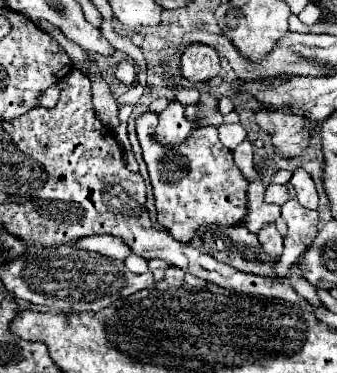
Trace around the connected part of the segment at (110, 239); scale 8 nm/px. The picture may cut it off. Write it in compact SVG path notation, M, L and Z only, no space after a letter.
M113 235L83 237L83 239L79 239L79 247L87 249L87 251L95 251L95 253L111 257L111 259L119 259L119 261L125 261L133 253L133 251L129 251L129 245L125 245L121 239L117 239Z

